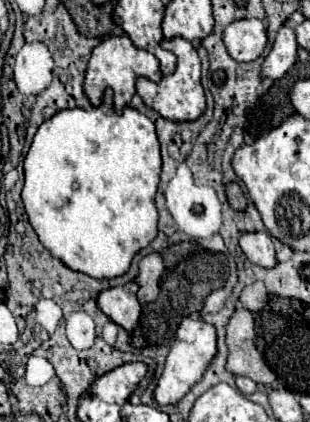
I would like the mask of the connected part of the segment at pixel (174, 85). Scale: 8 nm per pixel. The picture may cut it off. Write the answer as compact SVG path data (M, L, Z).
M184 38L162 40L160 46L168 48L170 52L176 54L176 58L178 58L176 70L172 74L168 74L168 76L162 76L160 82L152 82L148 78L138 78L136 92L144 100L146 106L154 108L164 118L170 118L174 122L194 120L204 112L204 106L206 106L204 90L202 90L202 84L200 84L200 58L198 58L196 50L194 50L194 46L190 42L186 42Z

